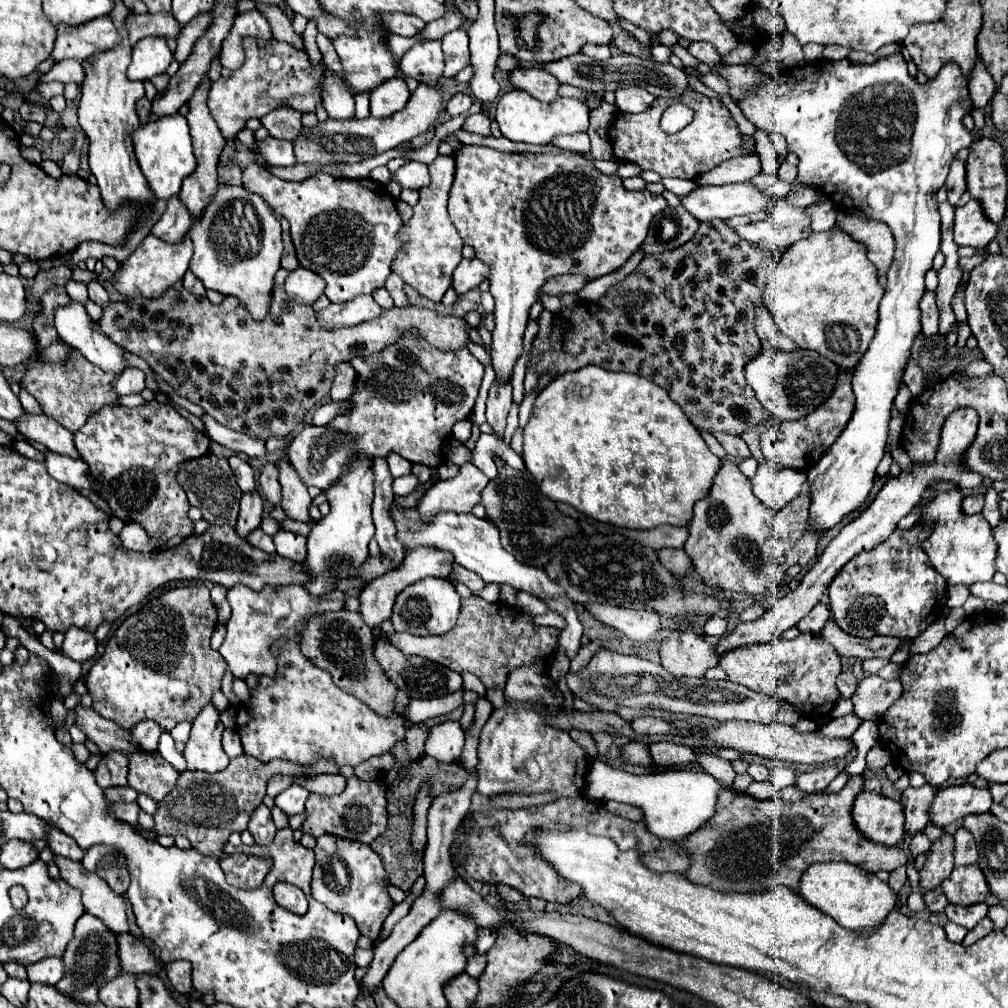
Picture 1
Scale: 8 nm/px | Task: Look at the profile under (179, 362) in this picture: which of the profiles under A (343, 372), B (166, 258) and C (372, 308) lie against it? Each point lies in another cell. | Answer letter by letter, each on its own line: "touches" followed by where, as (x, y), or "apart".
A: touches (333, 374)
B: touches (148, 297)
C: touches (347, 326)

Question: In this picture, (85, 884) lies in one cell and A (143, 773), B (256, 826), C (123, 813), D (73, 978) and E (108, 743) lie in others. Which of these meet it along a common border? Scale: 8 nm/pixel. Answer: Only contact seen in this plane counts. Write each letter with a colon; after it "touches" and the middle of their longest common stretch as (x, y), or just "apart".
A: apart
B: apart
C: apart
D: touches (101, 921)
E: apart

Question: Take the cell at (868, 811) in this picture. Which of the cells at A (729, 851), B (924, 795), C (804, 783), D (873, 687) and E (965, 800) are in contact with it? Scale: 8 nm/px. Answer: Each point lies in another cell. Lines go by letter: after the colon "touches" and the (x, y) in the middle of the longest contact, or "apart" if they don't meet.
A: touches (861, 831)
B: touches (904, 815)
C: apart
D: apart
E: apart

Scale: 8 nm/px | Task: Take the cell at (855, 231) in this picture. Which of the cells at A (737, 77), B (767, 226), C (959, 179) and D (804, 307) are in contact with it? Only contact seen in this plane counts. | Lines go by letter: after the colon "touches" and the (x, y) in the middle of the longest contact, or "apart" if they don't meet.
A: touches (883, 223)
B: apart
C: apart
D: touches (863, 245)

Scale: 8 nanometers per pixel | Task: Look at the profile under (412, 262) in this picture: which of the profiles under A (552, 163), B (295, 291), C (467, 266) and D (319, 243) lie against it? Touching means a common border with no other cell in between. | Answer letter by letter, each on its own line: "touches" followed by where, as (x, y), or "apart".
A: touches (447, 204)
B: apart
C: touches (454, 271)
D: touches (400, 249)

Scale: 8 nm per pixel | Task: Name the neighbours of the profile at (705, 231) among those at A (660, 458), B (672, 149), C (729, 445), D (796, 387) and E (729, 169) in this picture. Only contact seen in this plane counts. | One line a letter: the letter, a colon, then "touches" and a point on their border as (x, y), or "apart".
A: touches (643, 377)
B: apart
C: touches (727, 431)
D: touches (751, 387)
E: apart

